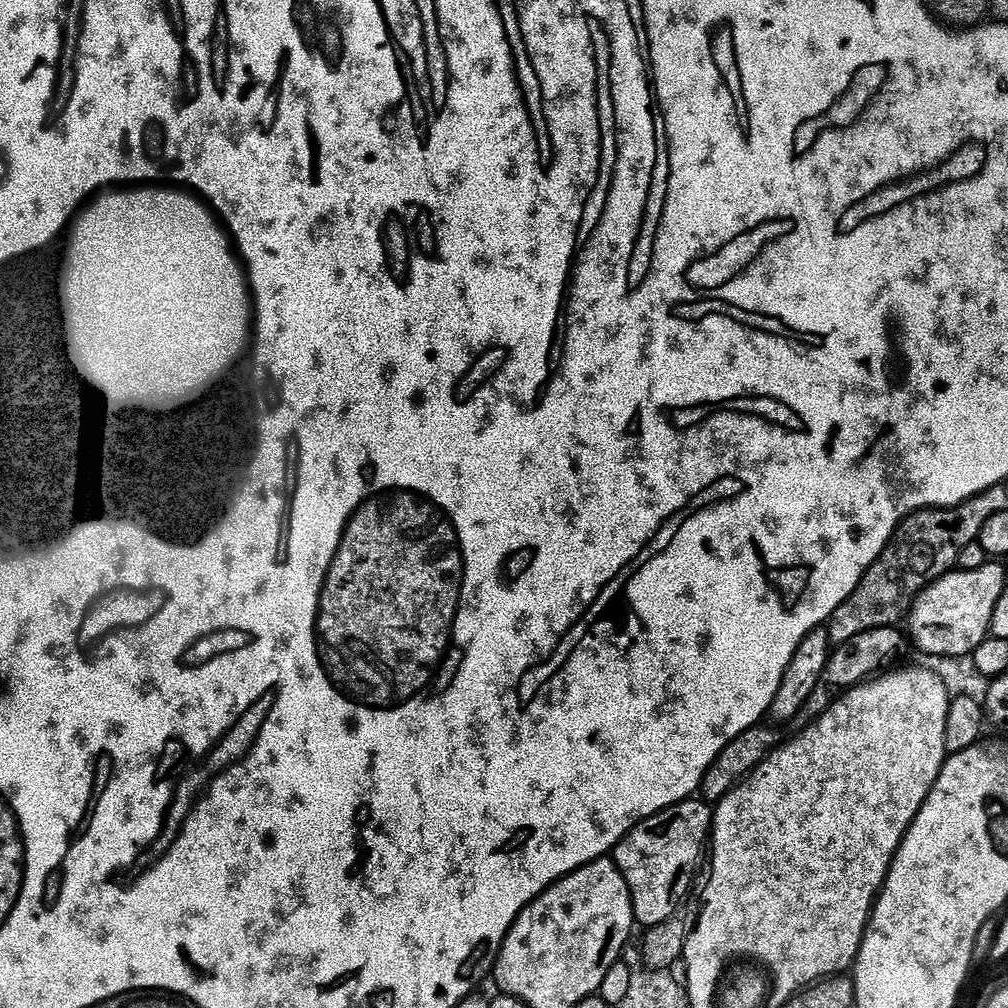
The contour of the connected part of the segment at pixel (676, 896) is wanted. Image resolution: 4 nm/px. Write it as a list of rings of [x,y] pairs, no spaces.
[[[689,798],[635,825],[614,849],[616,867],[628,883],[636,924],[653,926],[677,915],[676,907],[693,887],[696,867],[705,859],[712,834],[714,808],[700,798]]]

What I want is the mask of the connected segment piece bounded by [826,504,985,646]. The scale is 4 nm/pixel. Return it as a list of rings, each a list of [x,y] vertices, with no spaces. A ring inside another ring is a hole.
[[[963,504],[951,509],[928,509],[928,518],[924,520],[936,520],[934,524],[930,524],[934,526],[934,534],[923,532],[922,556],[916,558],[925,562],[926,568],[899,568],[894,574],[879,569],[867,572],[854,594],[834,612],[826,626],[833,645],[845,644],[870,629],[899,625],[911,611],[914,599],[929,584],[957,567],[962,550],[977,541],[985,529],[981,524],[976,528],[968,526],[968,520],[972,520],[974,514],[966,514],[964,510],[966,507]]]

